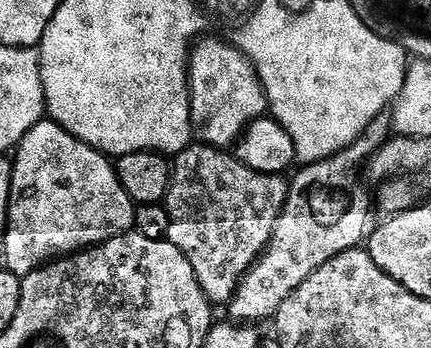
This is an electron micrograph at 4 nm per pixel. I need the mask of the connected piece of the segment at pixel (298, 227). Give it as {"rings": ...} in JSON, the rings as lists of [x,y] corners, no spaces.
{"rings":[[[386,114],[377,116],[366,127],[362,137],[349,144],[342,152],[298,168],[299,172],[290,180],[290,193],[284,202],[284,210],[276,222],[276,230],[272,232],[268,246],[262,251],[259,260],[246,272],[246,277],[239,282],[234,299],[228,305],[231,321],[241,322],[246,326],[257,325],[259,323],[257,320],[269,321],[277,316],[288,294],[292,294],[292,290],[297,290],[299,286],[304,286],[304,282],[308,282],[308,278],[312,278],[312,274],[316,274],[316,270],[320,270],[324,262],[332,262],[336,254],[344,254],[348,250],[357,248],[367,239],[368,229],[371,227],[372,196],[371,193],[370,196],[366,193],[365,183],[358,184],[358,176],[360,180],[360,173],[366,161],[376,150],[380,150],[380,146],[384,146],[391,136],[391,117]]]}

